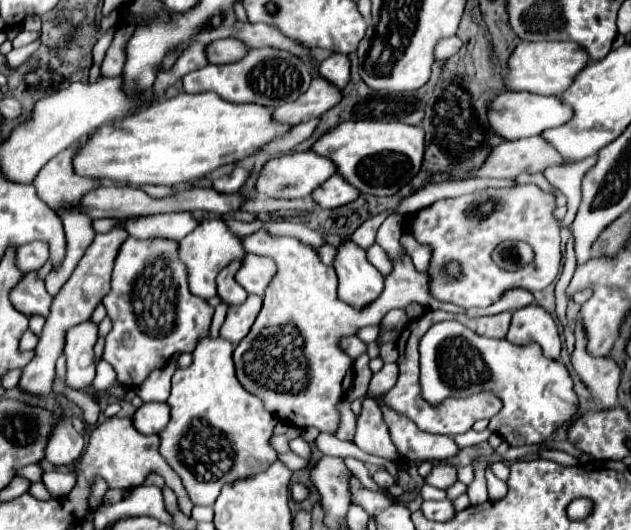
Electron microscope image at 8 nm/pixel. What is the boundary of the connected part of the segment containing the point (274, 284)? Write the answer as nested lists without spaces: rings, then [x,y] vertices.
[[[388,215],[386,223],[382,223],[380,229],[378,229],[376,243],[382,249],[386,249],[394,269],[384,279],[382,295],[372,305],[368,305],[360,311],[338,299],[338,295],[336,295],[336,285],[338,285],[336,273],[332,271],[332,267],[326,267],[320,261],[320,255],[314,247],[304,245],[302,241],[298,241],[294,237],[272,237],[264,231],[252,233],[252,235],[242,239],[242,245],[248,253],[268,255],[268,257],[274,259],[276,275],[270,281],[270,285],[266,287],[264,305],[262,305],[262,311],[260,311],[256,323],[252,325],[250,333],[234,349],[236,377],[248,393],[262,399],[262,403],[266,405],[266,411],[274,413],[286,425],[292,425],[292,427],[298,427],[298,429],[316,427],[318,431],[326,431],[326,433],[332,433],[336,429],[336,403],[352,385],[352,363],[354,363],[354,359],[350,359],[338,347],[338,339],[342,335],[352,335],[354,329],[360,329],[364,325],[378,325],[390,309],[402,309],[402,307],[406,307],[408,303],[414,303],[414,301],[424,305],[426,309],[428,309],[430,303],[442,303],[428,293],[428,275],[418,273],[414,269],[410,257],[406,255],[404,247],[400,245],[400,235],[404,233],[402,221],[404,221],[402,215]]]

